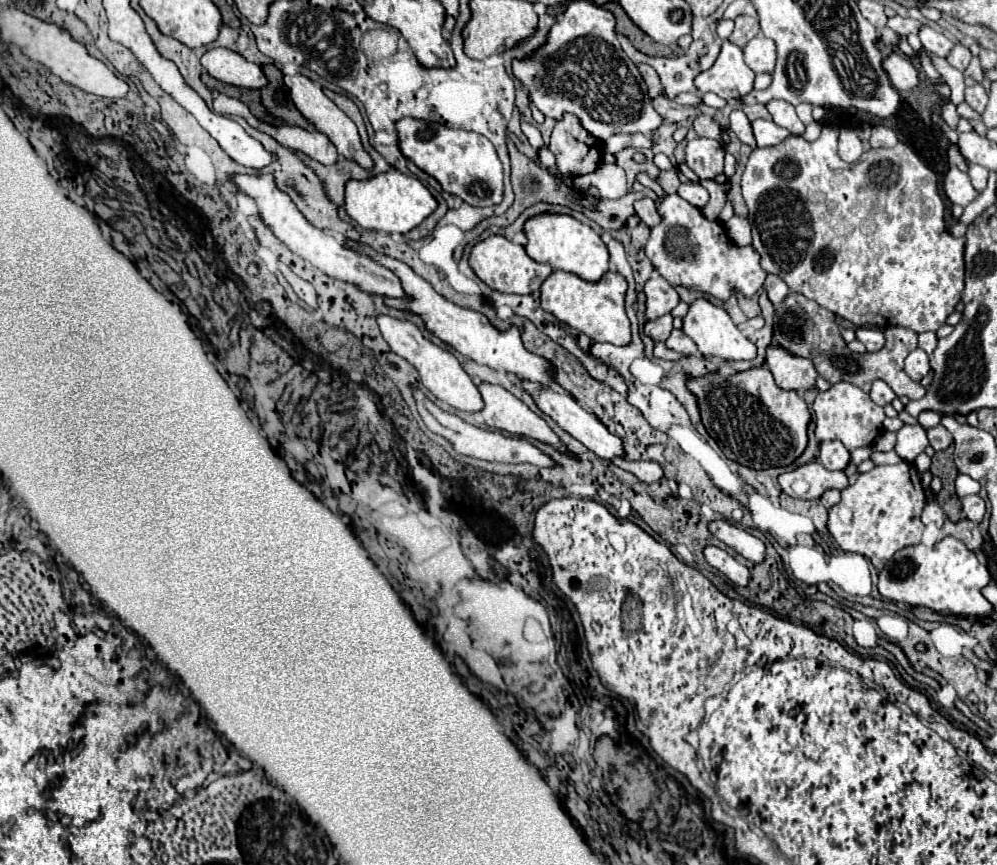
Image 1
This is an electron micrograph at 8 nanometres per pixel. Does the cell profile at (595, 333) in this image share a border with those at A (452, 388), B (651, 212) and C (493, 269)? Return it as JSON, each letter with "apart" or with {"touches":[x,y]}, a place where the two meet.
{"A":"apart","B":"apart","C":{"touches":[545,280]}}

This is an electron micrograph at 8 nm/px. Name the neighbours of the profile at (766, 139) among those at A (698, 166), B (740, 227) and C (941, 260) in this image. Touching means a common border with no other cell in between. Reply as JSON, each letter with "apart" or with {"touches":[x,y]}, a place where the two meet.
{"A":"apart","B":"apart","C":{"touches":[775,144]}}

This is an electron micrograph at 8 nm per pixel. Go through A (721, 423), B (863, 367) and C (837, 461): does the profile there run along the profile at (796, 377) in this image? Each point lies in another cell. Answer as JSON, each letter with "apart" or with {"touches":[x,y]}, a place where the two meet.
{"A":{"touches":[779,386]},"B":{"touches":[815,368]},"C":"apart"}

